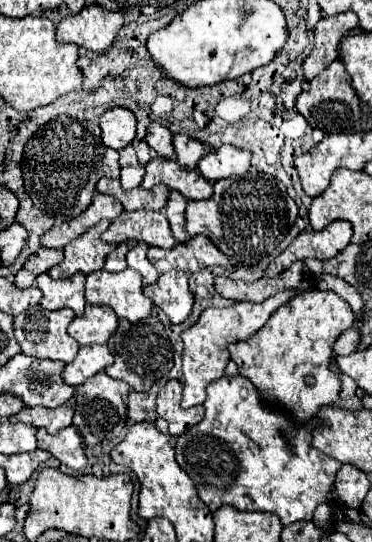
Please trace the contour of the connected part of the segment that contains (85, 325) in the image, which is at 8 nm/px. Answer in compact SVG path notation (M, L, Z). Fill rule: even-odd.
M91 304L85 306L81 316L75 316L69 324L69 334L83 344L107 344L111 334L115 334L117 316L109 308L95 308Z

